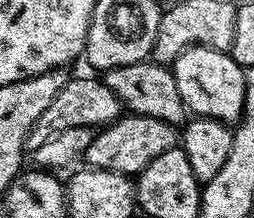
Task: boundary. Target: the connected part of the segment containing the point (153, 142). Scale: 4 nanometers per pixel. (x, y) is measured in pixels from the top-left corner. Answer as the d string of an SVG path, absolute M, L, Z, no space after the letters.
M121 114L107 127L97 130L92 136L90 145L84 151L82 159L88 167L97 167L110 173L118 173L135 177L140 174L154 157L162 157L166 149L177 146L178 131L175 126L166 121L158 121L158 117L145 115Z

